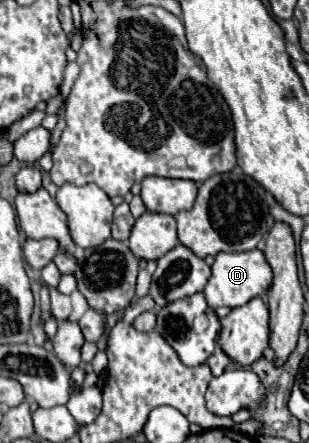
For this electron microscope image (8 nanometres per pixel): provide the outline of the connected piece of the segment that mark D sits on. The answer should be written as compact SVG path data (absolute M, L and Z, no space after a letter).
M254 248L248 252L220 252L212 264L212 276L204 288L204 296L210 308L218 306L238 308L250 302L252 298L268 292L270 284L272 284L272 268L268 266L268 260L262 250Z

